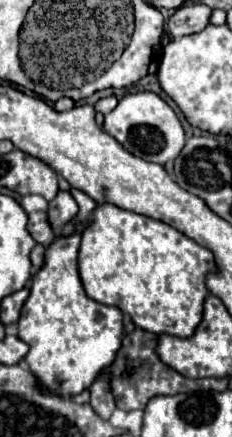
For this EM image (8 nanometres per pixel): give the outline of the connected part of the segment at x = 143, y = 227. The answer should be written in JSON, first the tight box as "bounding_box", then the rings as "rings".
{"bounding_box":[79,204,215,338],"rings":[[[97,204],[81,232],[79,274],[87,296],[95,302],[119,308],[123,314],[131,316],[135,326],[153,334],[187,338],[195,332],[203,316],[203,300],[207,296],[205,276],[209,270],[215,270],[215,260],[207,248],[165,222],[117,208],[115,204]]]}

